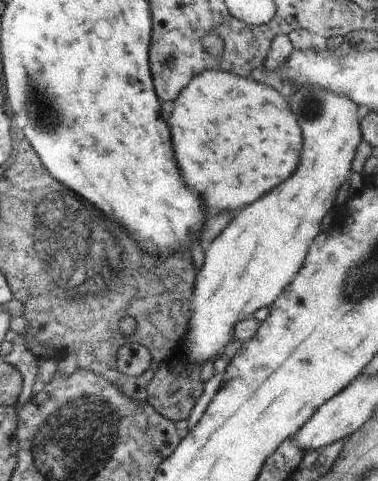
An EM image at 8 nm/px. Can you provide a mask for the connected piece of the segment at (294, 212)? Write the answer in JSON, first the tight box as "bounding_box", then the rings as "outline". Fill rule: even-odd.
{"bounding_box":[187,87,361,365],"outline":[[[301,87],[291,99],[291,111],[303,129],[303,155],[299,167],[293,175],[273,189],[269,195],[239,209],[229,225],[221,231],[209,249],[205,251],[205,263],[195,277],[195,291],[191,299],[191,319],[187,326],[187,357],[191,365],[202,365],[210,359],[219,358],[225,347],[233,341],[233,327],[253,316],[261,307],[269,307],[281,295],[281,291],[291,283],[291,279],[301,269],[311,242],[321,232],[321,221],[331,209],[336,208],[335,198],[339,188],[353,171],[351,165],[355,151],[361,143],[361,129],[357,119],[357,105],[345,97],[317,91],[313,87]]]}

